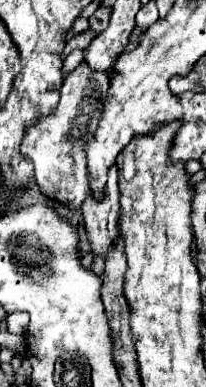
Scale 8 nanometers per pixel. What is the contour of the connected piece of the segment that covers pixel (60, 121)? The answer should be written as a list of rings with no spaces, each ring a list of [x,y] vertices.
[[[83,60],[73,72],[65,76],[57,108],[49,116],[39,118],[37,124],[27,126],[27,136],[21,144],[23,156],[35,164],[35,178],[41,190],[53,200],[67,204],[71,210],[77,210],[83,204],[89,190],[85,146],[93,138],[101,120],[103,96],[109,90],[109,84],[111,80],[105,72],[91,70]]]

